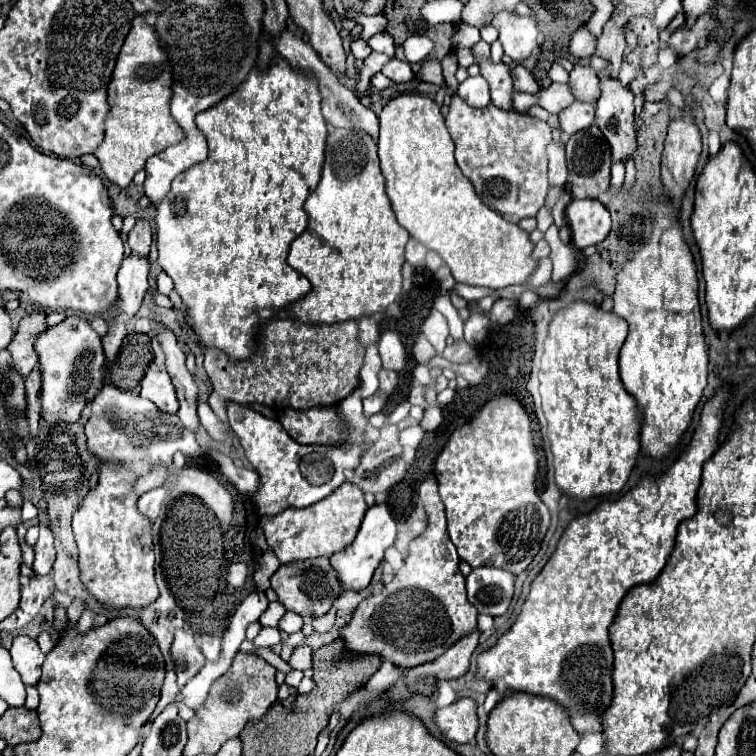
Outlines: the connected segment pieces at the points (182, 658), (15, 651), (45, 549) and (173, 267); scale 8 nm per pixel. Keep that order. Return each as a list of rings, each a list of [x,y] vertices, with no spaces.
[[[177,631],[175,641],[171,647],[171,655],[175,659],[175,669],[177,669],[177,683],[183,687],[193,675],[201,671],[205,665],[205,657],[197,645],[197,639],[191,631]]]
[[[19,635],[13,639],[13,645],[9,649],[13,657],[13,667],[19,671],[25,685],[35,685],[41,677],[41,665],[45,655],[41,653],[35,639],[27,635]]]
[[[41,525],[41,535],[35,545],[35,563],[33,571],[37,575],[47,575],[55,563],[55,547],[53,547],[53,533],[49,527]]]
[[[277,55],[269,63],[267,71],[259,71],[257,67],[251,69],[251,73],[247,75],[245,83],[241,83],[231,95],[227,95],[225,99],[221,99],[213,107],[209,107],[207,111],[197,113],[195,121],[197,121],[197,125],[201,125],[201,131],[207,137],[209,155],[207,155],[205,161],[189,167],[187,171],[179,173],[173,179],[173,187],[171,187],[167,199],[157,207],[157,217],[155,217],[155,223],[157,223],[157,249],[159,249],[157,263],[173,279],[175,291],[181,295],[183,303],[189,309],[187,323],[199,335],[199,341],[203,343],[203,347],[217,347],[217,349],[225,351],[233,361],[249,359],[249,355],[255,351],[255,329],[257,329],[259,321],[277,317],[279,311],[285,305],[289,305],[289,303],[293,303],[297,299],[303,299],[311,291],[311,283],[303,275],[299,275],[293,267],[287,265],[287,253],[289,253],[291,241],[297,235],[301,235],[305,231],[305,227],[307,227],[307,213],[303,209],[303,203],[305,203],[307,195],[317,187],[319,177],[321,177],[321,169],[323,169],[327,123],[325,123],[325,119],[321,115],[321,93],[319,93],[315,77],[307,77],[299,69],[295,71],[283,57]]]

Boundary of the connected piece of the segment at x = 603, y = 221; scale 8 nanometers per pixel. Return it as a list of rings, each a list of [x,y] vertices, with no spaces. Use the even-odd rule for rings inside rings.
[[[573,199],[565,211],[565,217],[577,249],[601,243],[611,231],[609,211],[597,199]]]

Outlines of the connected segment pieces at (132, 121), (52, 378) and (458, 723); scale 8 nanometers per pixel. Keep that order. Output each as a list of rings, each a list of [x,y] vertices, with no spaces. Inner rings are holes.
[[[137,15],[121,47],[113,79],[109,83],[107,95],[111,113],[105,119],[105,139],[95,151],[107,179],[123,189],[133,181],[133,175],[145,167],[145,161],[151,155],[157,155],[157,151],[163,151],[185,137],[183,129],[169,111],[169,99],[173,95],[171,85],[173,71],[161,47],[159,35],[153,25],[147,25],[145,15]]]
[[[71,315],[55,327],[49,327],[37,337],[35,351],[41,363],[41,413],[49,425],[59,421],[75,423],[81,415],[81,409],[91,401],[103,387],[103,367],[105,353],[101,351],[101,337],[93,331],[91,323],[85,317]]]
[[[459,699],[435,711],[435,725],[455,743],[469,743],[477,733],[477,705],[473,699]]]

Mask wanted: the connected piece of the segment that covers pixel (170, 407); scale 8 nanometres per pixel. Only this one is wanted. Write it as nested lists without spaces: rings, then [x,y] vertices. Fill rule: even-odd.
[[[147,369],[141,381],[141,395],[151,399],[165,413],[175,413],[179,409],[175,387],[165,369]]]

